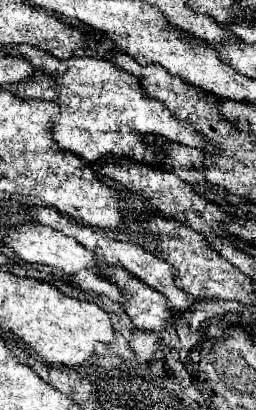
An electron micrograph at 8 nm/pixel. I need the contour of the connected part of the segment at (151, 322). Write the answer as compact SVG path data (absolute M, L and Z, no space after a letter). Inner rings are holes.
M108 264L108 270L110 270L108 282L114 284L124 294L126 298L124 310L136 328L162 330L166 328L166 324L172 324L172 314L170 314L172 308L160 292L152 290L148 284L134 278L122 266Z

